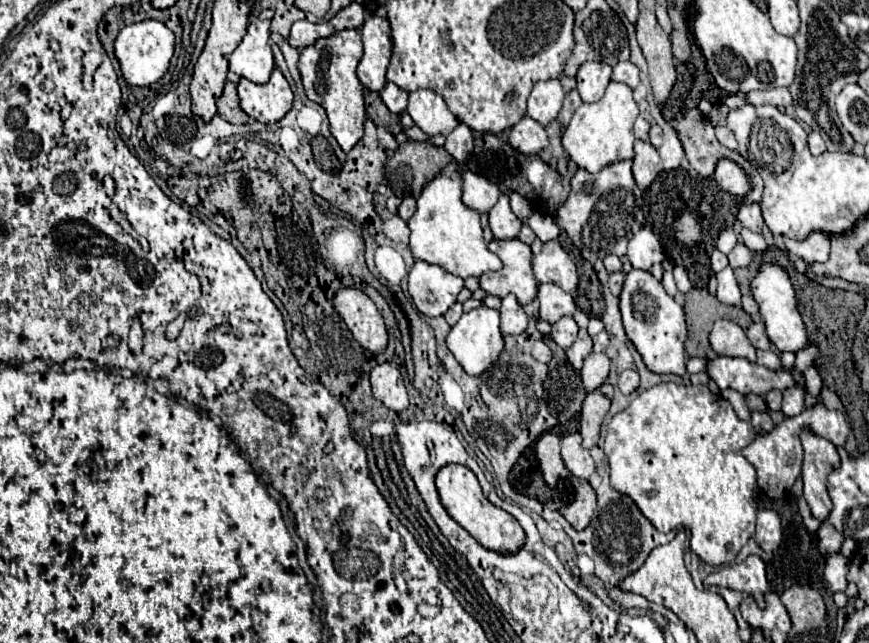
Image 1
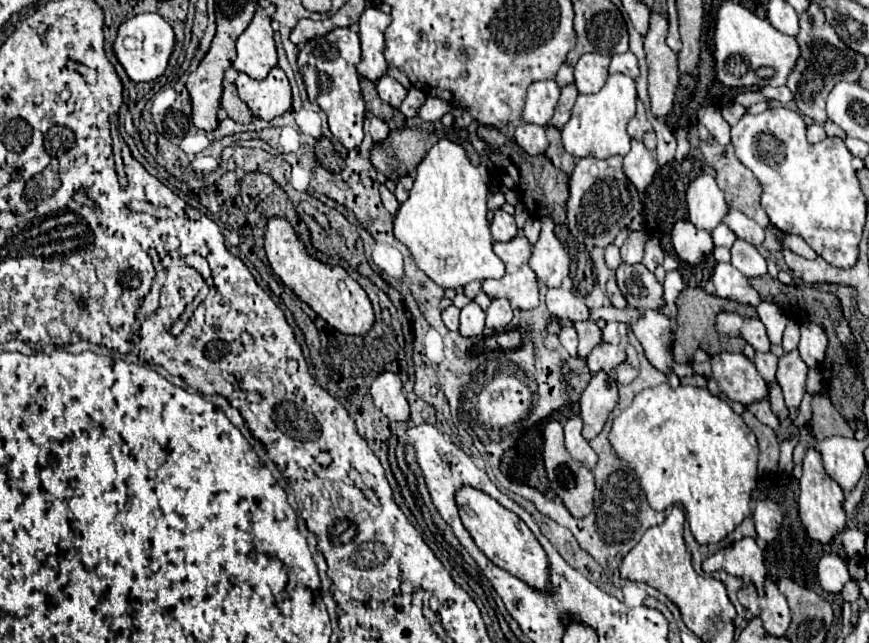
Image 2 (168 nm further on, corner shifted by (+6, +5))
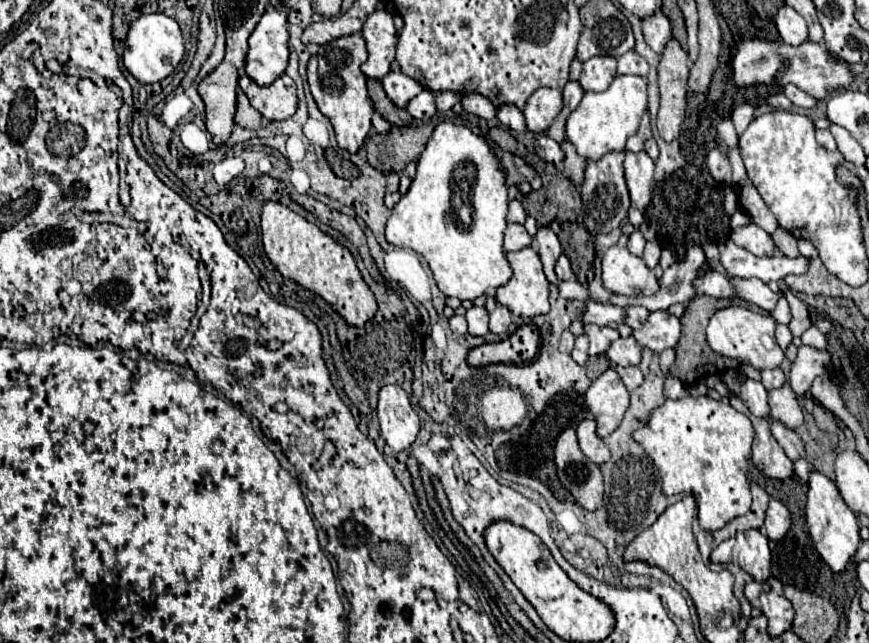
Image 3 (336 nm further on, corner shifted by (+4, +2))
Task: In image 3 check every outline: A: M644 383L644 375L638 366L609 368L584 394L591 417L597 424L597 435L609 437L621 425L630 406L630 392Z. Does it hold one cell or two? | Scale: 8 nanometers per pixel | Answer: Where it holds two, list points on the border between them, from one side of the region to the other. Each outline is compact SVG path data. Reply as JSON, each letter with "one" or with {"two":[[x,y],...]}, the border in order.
{"A":{"two":[[615,368],[615,372],[629,392]]}}

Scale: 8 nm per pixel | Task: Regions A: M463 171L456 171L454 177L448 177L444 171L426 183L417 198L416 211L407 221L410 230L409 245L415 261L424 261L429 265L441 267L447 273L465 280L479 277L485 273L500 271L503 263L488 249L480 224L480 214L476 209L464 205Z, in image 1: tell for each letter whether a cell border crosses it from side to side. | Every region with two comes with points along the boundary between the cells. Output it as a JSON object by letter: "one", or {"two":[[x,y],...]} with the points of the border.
{"A":"one"}

